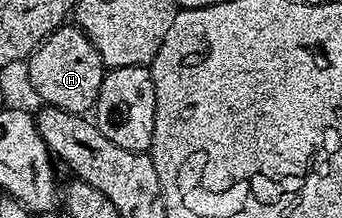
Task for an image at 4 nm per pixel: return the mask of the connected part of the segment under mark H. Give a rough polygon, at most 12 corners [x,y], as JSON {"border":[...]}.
{"border":[[65,24],[26,60],[44,106],[87,115],[106,67]]}

